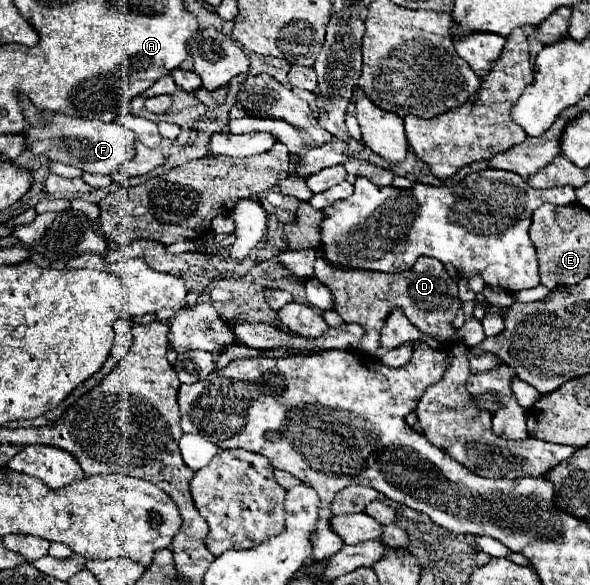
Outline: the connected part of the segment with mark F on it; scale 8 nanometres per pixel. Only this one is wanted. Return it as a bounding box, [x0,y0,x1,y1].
[18,94,136,174]

